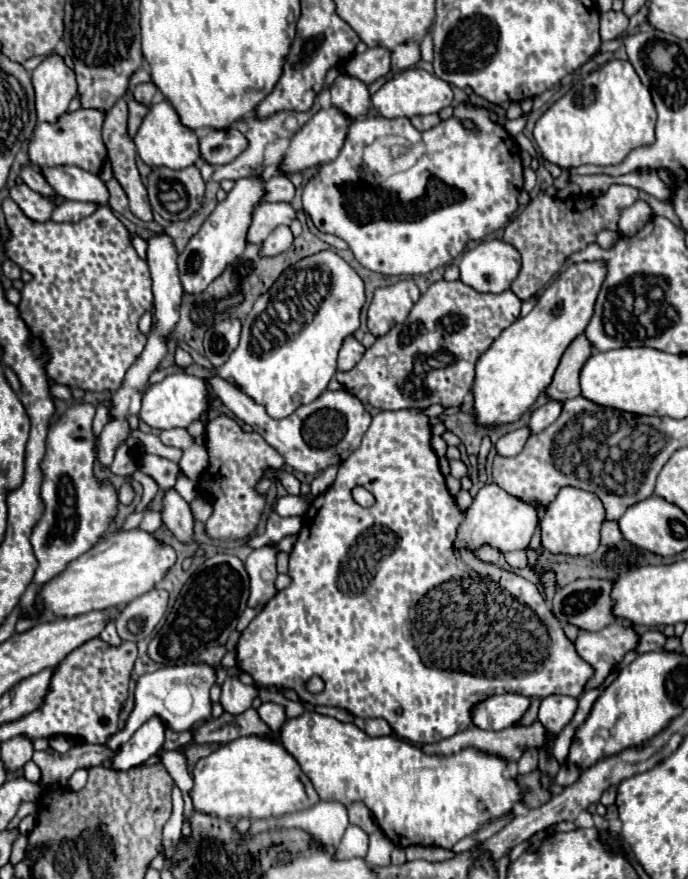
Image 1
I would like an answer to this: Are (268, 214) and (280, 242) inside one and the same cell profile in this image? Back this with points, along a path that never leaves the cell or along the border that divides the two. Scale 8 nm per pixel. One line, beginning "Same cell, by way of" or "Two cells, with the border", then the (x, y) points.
Two cells, with the border (261, 245), (268, 239), (268, 236), (277, 227), (280, 227), (281, 225), (286, 225), (290, 227)

